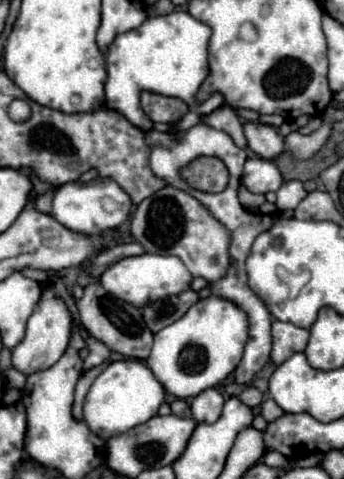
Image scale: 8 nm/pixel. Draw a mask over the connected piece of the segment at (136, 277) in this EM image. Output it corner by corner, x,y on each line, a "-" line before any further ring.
143,253
137,257
125,257
125,259
117,261
101,275
99,281
117,299
131,303
133,307
143,307
143,305
151,303
151,299
163,299
167,295
179,295
179,293
187,291
191,287
193,275
187,271
187,267
183,267
181,259

